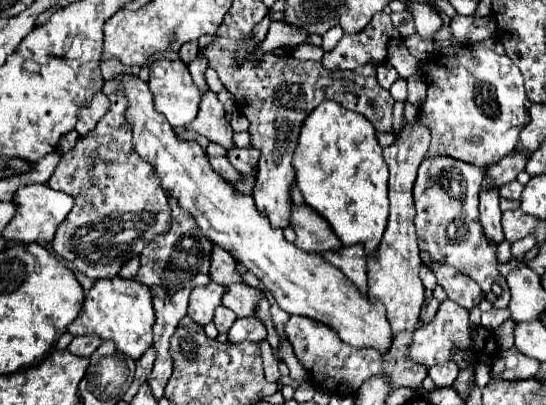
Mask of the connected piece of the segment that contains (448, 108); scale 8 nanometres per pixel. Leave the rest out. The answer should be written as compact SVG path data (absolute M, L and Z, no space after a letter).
M480 43L466 45L456 57L436 57L428 65L426 83L428 83L428 97L424 107L420 109L420 119L424 125L430 127L432 143L428 155L450 155L454 159L462 159L486 169L492 163L498 163L510 151L514 151L520 131L528 121L530 101L524 93L524 79L520 69L508 59L506 55L498 55L488 47L480 47Z

